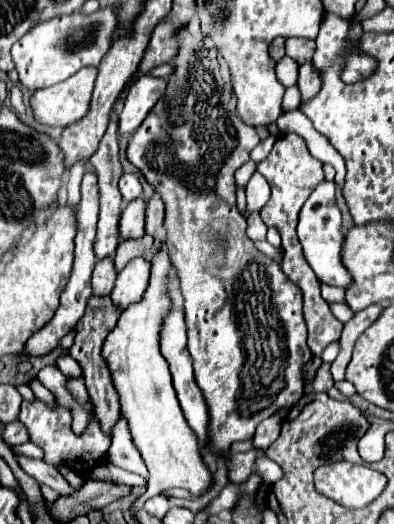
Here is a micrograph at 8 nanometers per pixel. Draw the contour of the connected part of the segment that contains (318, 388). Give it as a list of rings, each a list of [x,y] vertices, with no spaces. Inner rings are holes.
[[[321,364],[313,376],[313,380],[307,384],[307,392],[327,392],[333,388],[333,378],[329,372],[329,364]]]

